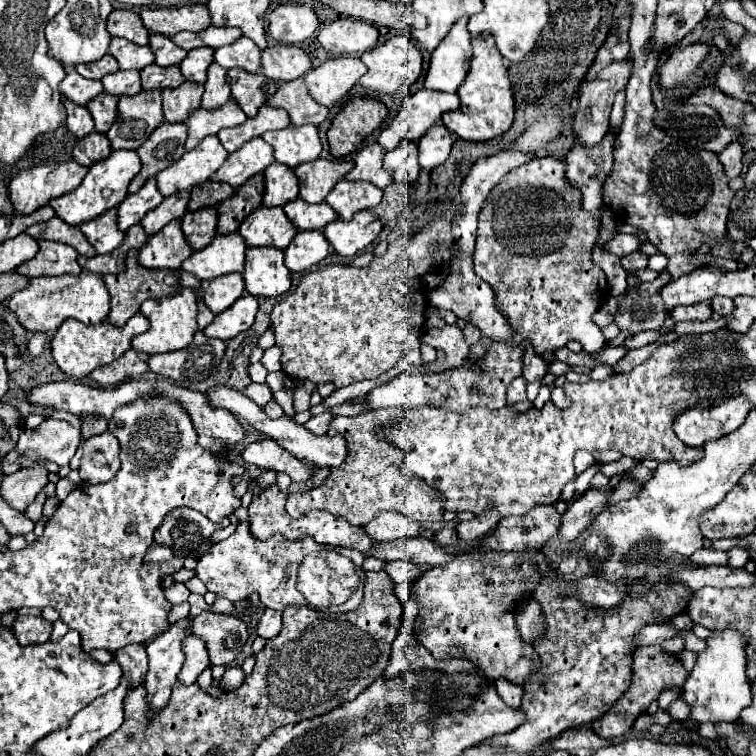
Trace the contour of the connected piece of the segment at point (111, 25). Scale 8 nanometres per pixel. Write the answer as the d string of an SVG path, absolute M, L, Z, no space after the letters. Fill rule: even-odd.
M113 9L107 17L107 31L115 37L123 37L137 45L149 43L149 31L145 31L139 15L127 9Z

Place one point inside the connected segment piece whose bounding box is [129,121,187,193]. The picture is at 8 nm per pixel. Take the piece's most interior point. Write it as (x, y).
(166, 144)

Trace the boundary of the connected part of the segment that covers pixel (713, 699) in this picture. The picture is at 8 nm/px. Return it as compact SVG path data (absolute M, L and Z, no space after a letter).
M733 625L713 629L713 635L707 639L707 649L697 653L697 663L683 687L683 699L691 705L691 719L697 723L737 721L741 709L751 705L751 685L745 675L745 647L747 639L741 629Z

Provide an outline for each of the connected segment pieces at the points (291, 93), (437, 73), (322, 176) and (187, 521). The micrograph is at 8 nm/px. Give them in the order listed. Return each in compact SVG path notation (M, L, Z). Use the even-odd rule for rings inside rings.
M303 79L279 83L279 89L267 99L267 105L285 109L293 125L321 125L329 113L327 107L313 101Z
M461 17L449 31L449 35L439 43L439 47L431 53L431 65L425 77L425 87L445 93L455 93L459 85L465 81L471 65L471 33L467 31L467 19Z
M315 159L311 163L301 163L295 169L299 179L299 197L307 203L321 203L327 193L353 169L351 161L337 159Z
M189 507L171 509L159 529L155 531L155 541L173 549L177 557L203 557L211 547L211 533L229 525L229 519L215 523L203 513Z

